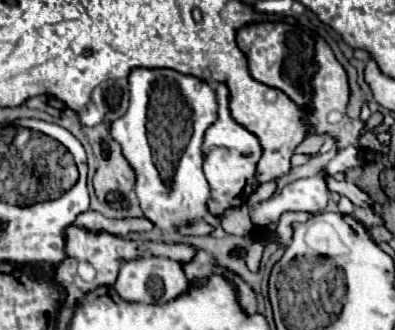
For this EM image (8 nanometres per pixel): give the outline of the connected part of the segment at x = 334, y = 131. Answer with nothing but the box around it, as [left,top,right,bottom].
[312,37,362,148]

